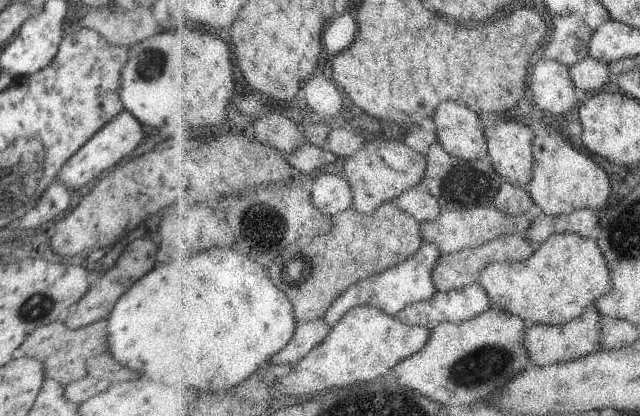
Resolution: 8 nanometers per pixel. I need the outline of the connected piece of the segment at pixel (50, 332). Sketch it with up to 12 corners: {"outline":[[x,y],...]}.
{"outline":[[107,318],[82,329],[56,321],[20,351],[40,357],[46,377],[68,385],[108,349]]}

